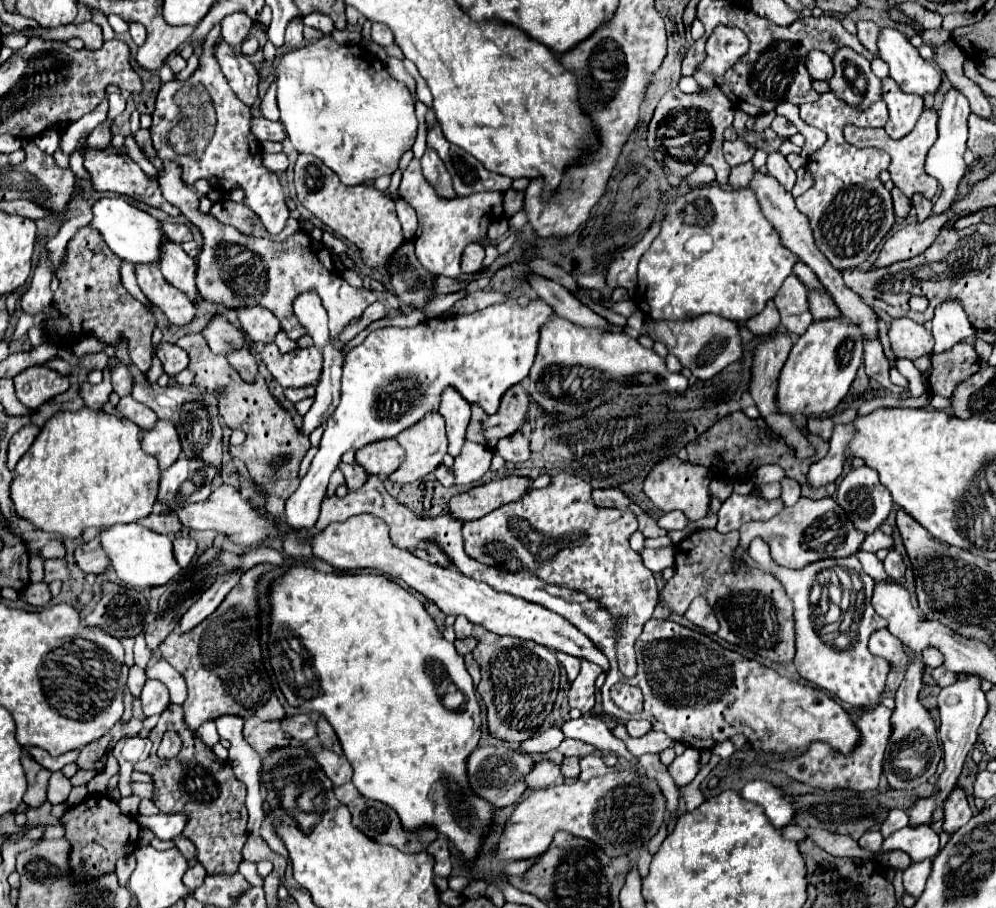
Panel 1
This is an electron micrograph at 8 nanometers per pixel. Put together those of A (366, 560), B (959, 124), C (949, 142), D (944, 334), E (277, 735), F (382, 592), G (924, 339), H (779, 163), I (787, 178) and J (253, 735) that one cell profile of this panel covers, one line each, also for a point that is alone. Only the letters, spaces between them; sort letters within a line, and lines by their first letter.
A
B C
D
E J
F
G
H I

